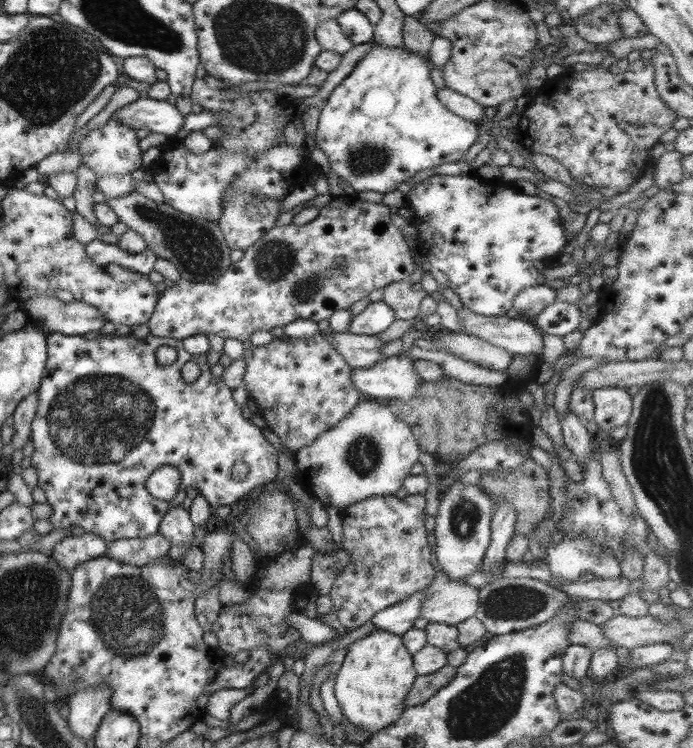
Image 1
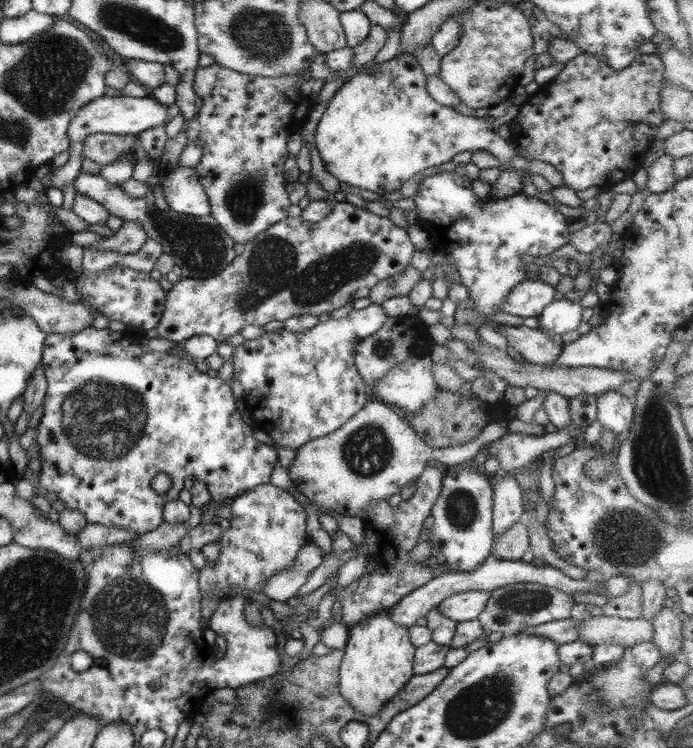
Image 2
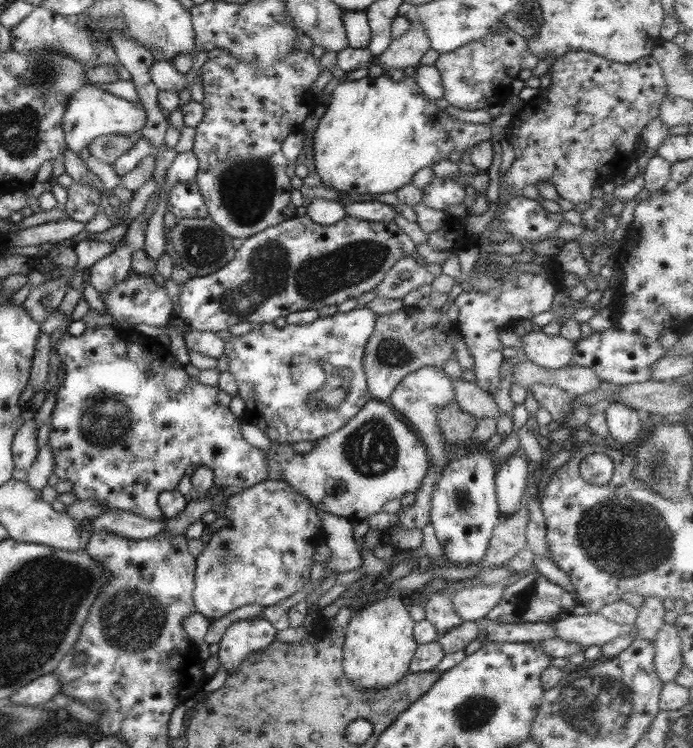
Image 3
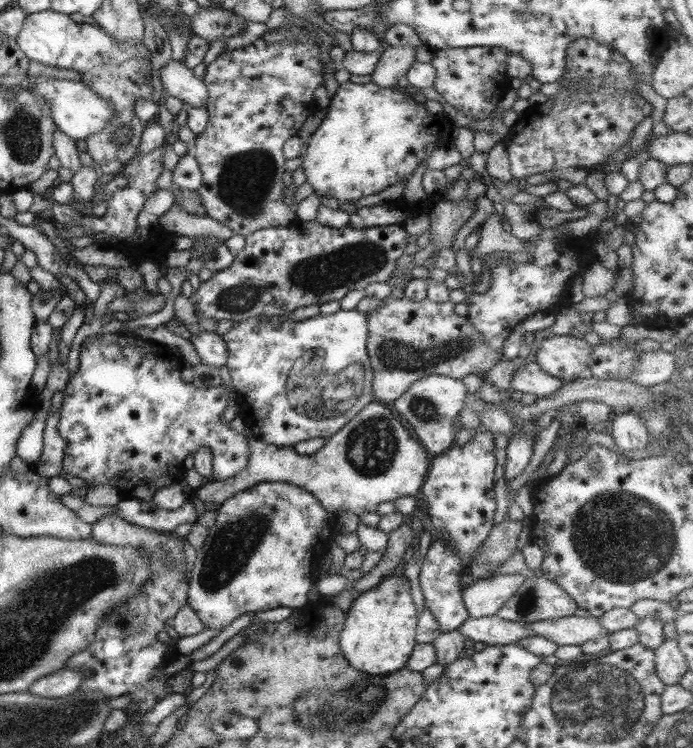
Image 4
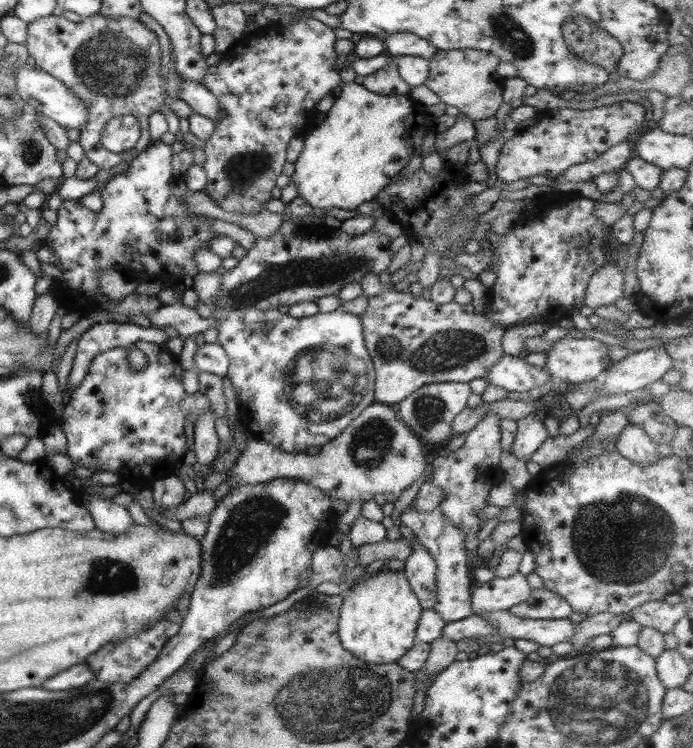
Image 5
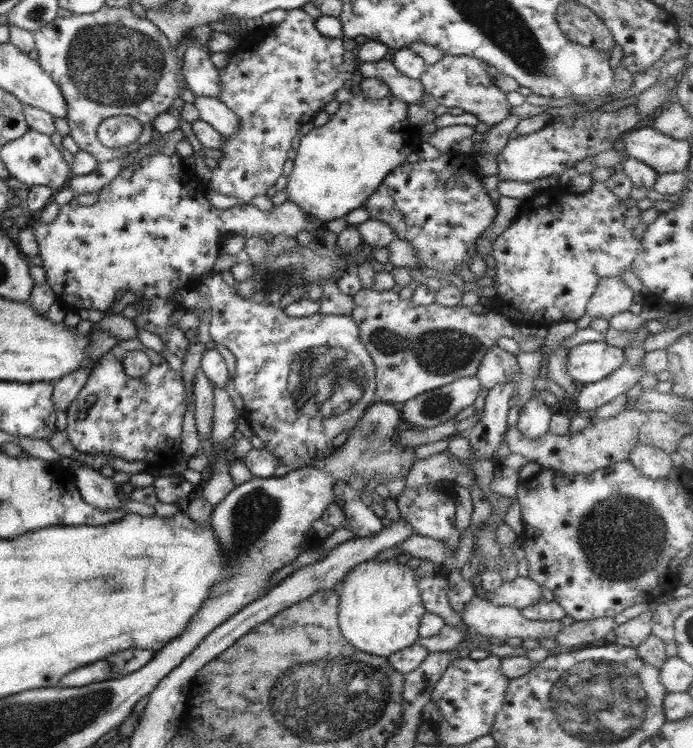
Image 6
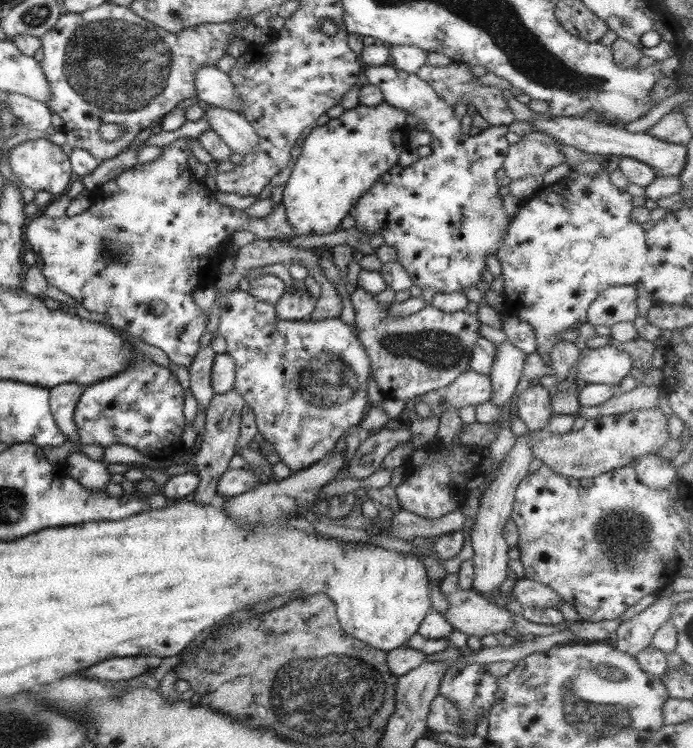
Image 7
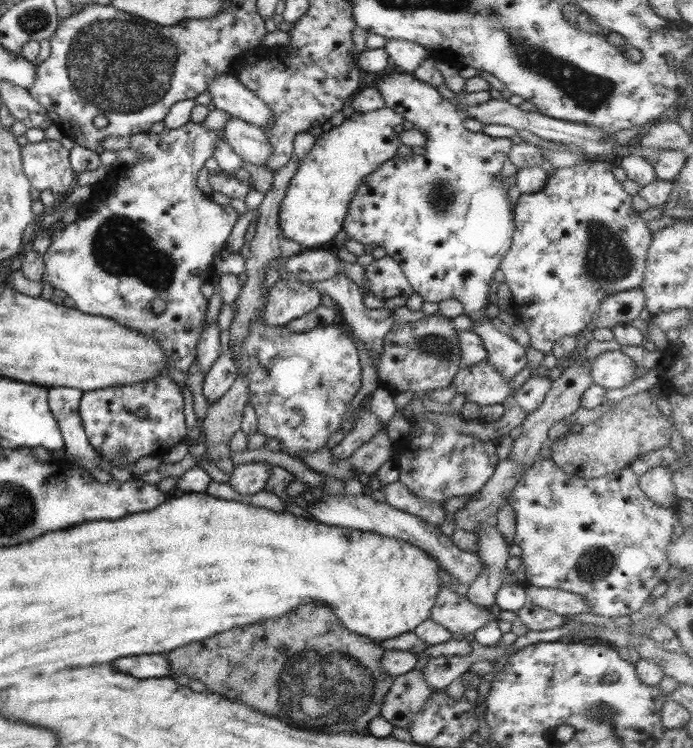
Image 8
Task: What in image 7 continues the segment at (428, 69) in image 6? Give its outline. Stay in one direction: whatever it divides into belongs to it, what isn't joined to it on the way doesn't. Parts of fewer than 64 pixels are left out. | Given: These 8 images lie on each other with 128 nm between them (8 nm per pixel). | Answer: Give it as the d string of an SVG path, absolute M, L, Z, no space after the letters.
M451 62L451 64L447 66L437 67L425 64L417 70L416 76L423 83L431 86L436 96L439 96L439 99L445 101L451 108L453 108L458 101L467 106L469 103L473 105L475 112L487 121L489 126L508 126L514 121L513 114L511 110L509 110L505 100L503 100L501 90L496 87L483 87L473 84L471 80L473 81L476 78L471 75L469 68L470 65L465 64L465 62Z

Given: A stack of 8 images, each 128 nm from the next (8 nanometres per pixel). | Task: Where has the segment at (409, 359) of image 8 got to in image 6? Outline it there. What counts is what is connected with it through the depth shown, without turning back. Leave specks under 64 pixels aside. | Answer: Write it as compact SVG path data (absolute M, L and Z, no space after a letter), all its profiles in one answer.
M362 288L352 296L353 309L349 314L359 328L359 340L362 342L374 364L376 384L375 401L400 405L405 401L453 382L456 378L476 376L481 357L489 347L497 344L502 337L515 339L520 352L532 352L545 345L545 337L539 340L525 338L519 334L519 325L514 324L501 314L487 309L481 315L471 312L469 307L460 304L439 306L434 302L417 306L410 299L402 299L398 293L389 290Z

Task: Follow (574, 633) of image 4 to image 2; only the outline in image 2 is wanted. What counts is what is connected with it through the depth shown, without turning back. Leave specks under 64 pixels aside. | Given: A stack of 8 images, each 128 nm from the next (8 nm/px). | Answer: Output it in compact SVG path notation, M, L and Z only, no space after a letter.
M616 616L591 617L577 621L579 639L590 647L599 644L619 644L623 648L651 641L653 627L643 618L621 619Z

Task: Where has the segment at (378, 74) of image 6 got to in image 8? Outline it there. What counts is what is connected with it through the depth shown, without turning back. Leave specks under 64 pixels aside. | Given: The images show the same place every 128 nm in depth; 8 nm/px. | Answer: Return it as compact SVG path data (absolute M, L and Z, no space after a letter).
M398 72L386 75L388 76L385 76L385 78L381 78L381 80L378 81L376 87L384 101L384 105L387 108L393 109L397 112L397 114L400 114L404 120L411 122L413 125L412 128L419 130L419 132L423 134L426 140L424 146L426 151L423 155L411 154L411 158L403 158L403 166L391 166L391 164L385 164L385 162L383 162L381 163L381 166L373 170L372 173L365 175L365 179L363 179L363 181L361 181L361 185L355 189L355 195L353 195L349 201L349 208L347 209L347 213L345 213L342 230L345 232L346 236L349 236L349 238L351 238L351 240L355 240L355 242L359 242L359 244L365 244L365 246L368 244L377 244L379 248L383 248L387 256L391 257L394 261L397 261L397 264L401 268L401 272L404 274L407 282L409 283L409 286L411 286L414 292L421 296L423 301L437 303L449 298L459 300L459 302L463 304L463 315L469 316L469 318L471 318L471 322L473 322L472 331L481 338L483 348L485 348L485 354L487 354L487 361L493 365L493 369L495 369L499 375L505 377L507 382L511 383L513 376L515 376L521 368L528 366L528 360L532 357L532 355L523 345L520 345L517 341L513 340L513 338L497 331L497 329L493 327L490 319L485 316L485 313L483 313L483 308L488 304L487 290L489 290L489 282L491 282L493 278L493 272L497 270L499 262L501 262L501 258L507 254L513 232L515 231L513 225L513 213L509 199L507 199L507 191L503 188L504 180L499 175L499 172L501 172L501 166L507 158L507 153L509 152L512 143L508 138L493 138L485 135L481 131L475 133L467 131L463 127L464 116L457 111L455 105L448 100L444 100L430 85L420 82L419 80L416 80L416 78L412 78L412 73Z

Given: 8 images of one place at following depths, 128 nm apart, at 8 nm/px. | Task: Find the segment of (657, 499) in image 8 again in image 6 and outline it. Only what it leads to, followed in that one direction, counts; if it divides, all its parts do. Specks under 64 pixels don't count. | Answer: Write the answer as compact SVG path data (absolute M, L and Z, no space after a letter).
M635 445L627 461L641 476L653 480L665 478L673 468L669 456L654 445Z

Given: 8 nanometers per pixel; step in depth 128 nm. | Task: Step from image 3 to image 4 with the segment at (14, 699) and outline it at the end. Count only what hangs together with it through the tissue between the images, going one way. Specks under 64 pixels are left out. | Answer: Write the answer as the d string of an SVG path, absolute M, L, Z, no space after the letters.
M63 668L37 678L27 692L43 698L61 698L77 691L81 682L81 672Z

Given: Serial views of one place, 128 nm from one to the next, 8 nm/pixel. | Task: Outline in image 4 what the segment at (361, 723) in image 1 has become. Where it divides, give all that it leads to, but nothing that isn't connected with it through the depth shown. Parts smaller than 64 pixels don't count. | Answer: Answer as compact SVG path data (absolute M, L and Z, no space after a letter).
M399 564L399 566L397 566L393 571L389 572L388 575L384 577L382 580L380 580L374 587L371 587L368 590L363 591L358 595L355 594L355 599L353 603L351 603L351 606L349 606L349 611L347 611L347 614L345 614L346 617L344 618L343 621L343 628L339 633L339 646L341 649L341 654L343 655L343 658L345 658L347 662L349 662L349 665L351 665L353 669L367 674L387 675L395 670L405 668L405 663L407 662L407 659L409 658L409 655L411 654L411 651L413 650L413 647L415 646L416 643L416 640L414 638L415 638L417 616L419 612L417 611L417 609L415 609L413 601L411 601L408 583L405 580L405 578L402 577L403 574L404 574L404 566L401 566L401 564Z

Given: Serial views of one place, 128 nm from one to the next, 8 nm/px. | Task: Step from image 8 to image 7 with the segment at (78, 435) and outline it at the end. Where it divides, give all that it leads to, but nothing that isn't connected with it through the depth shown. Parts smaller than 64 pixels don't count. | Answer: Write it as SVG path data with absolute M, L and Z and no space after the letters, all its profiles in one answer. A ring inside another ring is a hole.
M65 382L49 389L48 404L51 416L62 437L71 444L80 444L77 427L73 421L73 410L81 396L83 386L75 382ZM73 450L65 458L64 467L69 477L90 492L103 492L105 485L112 479L102 462L91 460L79 450Z

